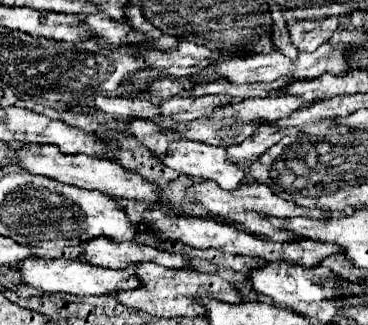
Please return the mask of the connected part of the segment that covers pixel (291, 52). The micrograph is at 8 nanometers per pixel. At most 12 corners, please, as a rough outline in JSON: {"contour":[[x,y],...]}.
{"contour":[[282,16],[274,20],[274,46],[284,52],[290,60],[298,56],[286,30],[286,20]]}

